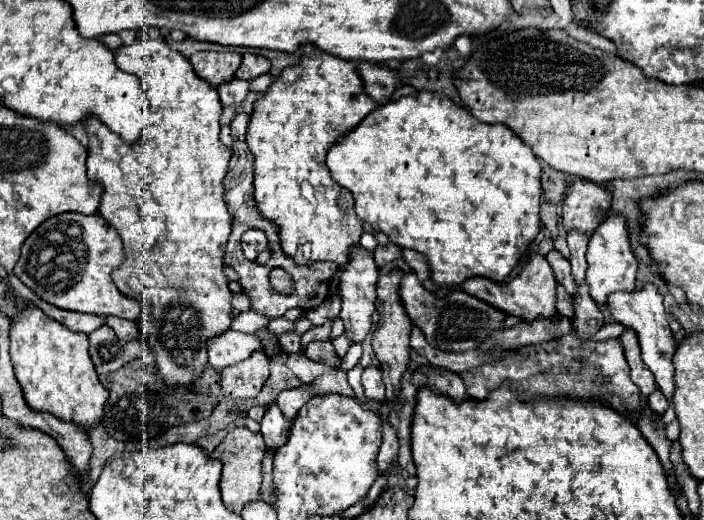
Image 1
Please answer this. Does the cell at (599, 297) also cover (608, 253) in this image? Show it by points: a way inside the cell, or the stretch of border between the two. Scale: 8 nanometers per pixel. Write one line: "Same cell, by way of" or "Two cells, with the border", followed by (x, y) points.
Same cell, by way of (607, 287)

